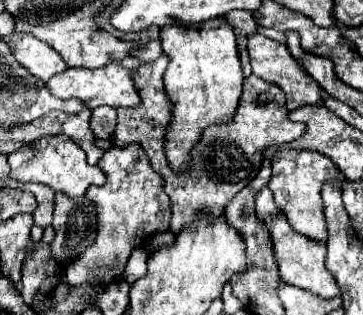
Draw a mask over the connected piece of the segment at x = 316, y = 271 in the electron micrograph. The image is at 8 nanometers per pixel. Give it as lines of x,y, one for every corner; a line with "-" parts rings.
263,186
261,192
255,196
255,214
265,224
267,232
271,236
273,254
275,254
281,282
291,284
291,286
299,286
303,290
311,290
313,294
319,294
321,298
339,296
339,288
335,286
335,278
331,278
331,272
323,266
325,244
291,230
291,226
287,224
287,218
283,218
283,214
279,214
279,210
275,210
275,202
273,202
271,190
267,190
267,186

